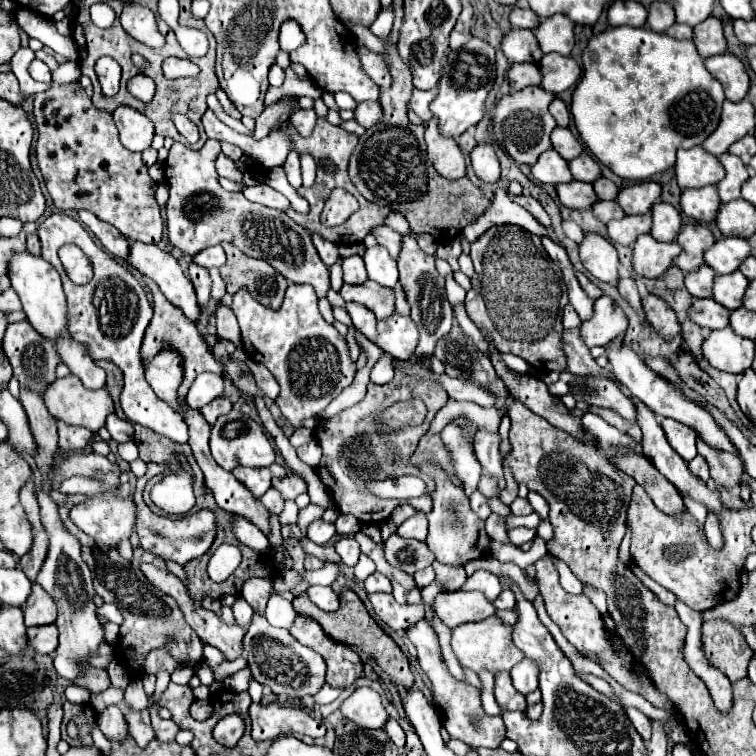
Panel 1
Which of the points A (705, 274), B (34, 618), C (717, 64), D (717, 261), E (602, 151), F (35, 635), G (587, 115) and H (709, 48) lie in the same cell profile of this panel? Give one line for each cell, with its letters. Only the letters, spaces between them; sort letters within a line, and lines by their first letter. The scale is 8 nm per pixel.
A
B
C
D
E G
F
H

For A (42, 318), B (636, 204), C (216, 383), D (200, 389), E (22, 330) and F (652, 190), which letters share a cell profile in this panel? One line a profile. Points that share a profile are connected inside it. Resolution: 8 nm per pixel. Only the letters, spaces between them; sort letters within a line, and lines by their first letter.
A
B F
C D
E

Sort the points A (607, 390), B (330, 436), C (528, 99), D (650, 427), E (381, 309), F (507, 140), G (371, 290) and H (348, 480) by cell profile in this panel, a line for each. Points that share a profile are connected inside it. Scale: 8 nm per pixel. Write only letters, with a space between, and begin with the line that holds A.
A
B H
C F
D
E G

